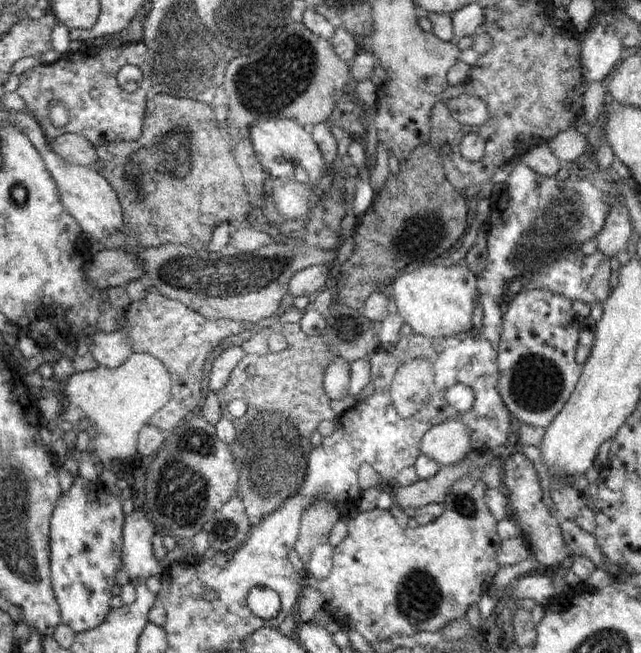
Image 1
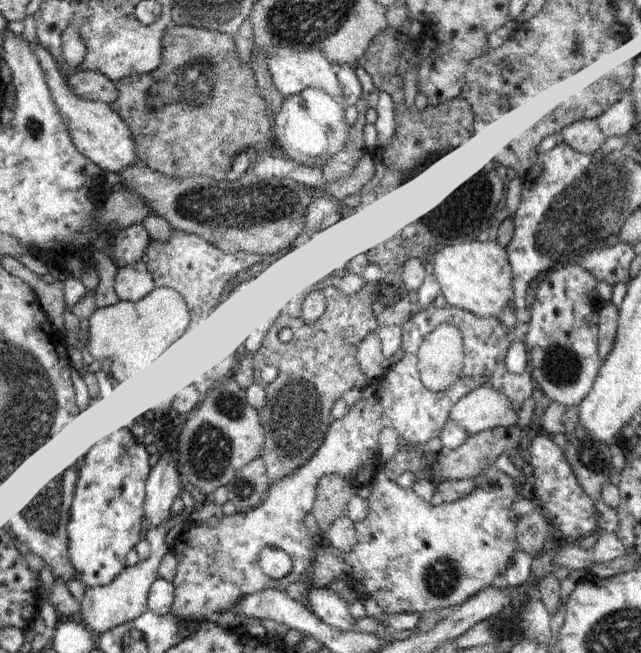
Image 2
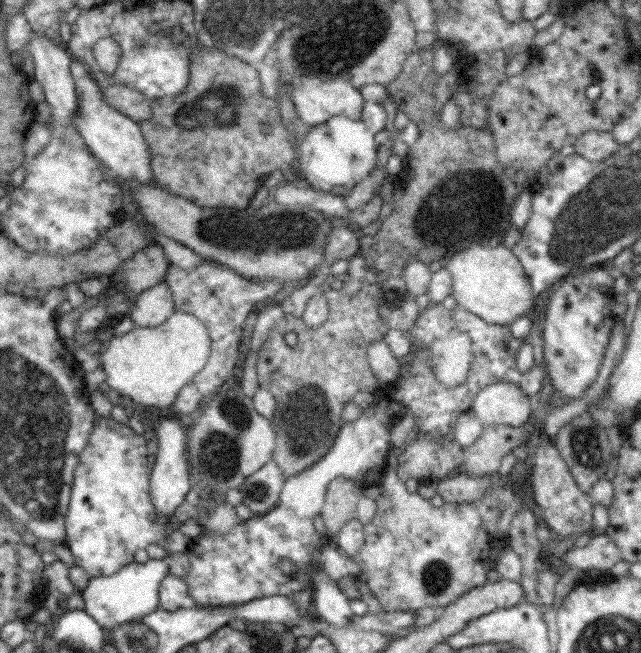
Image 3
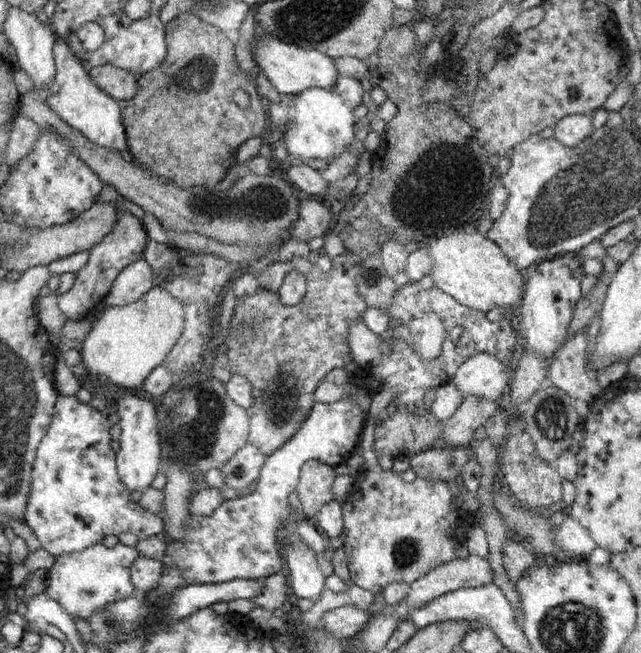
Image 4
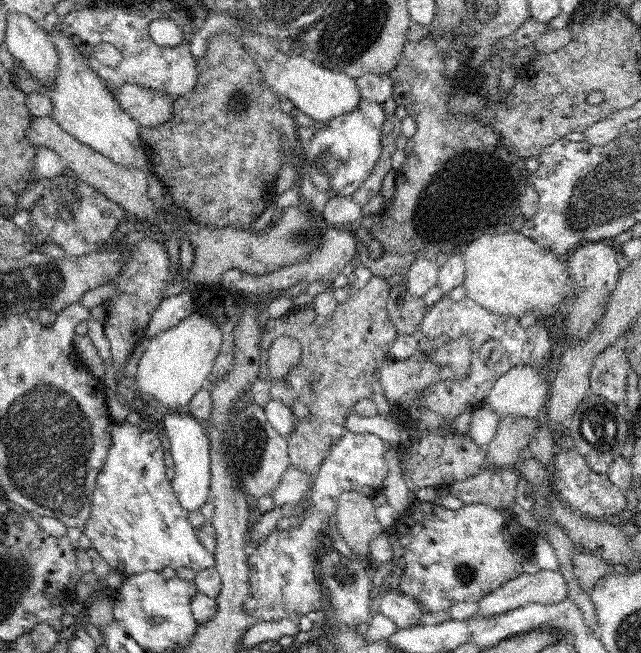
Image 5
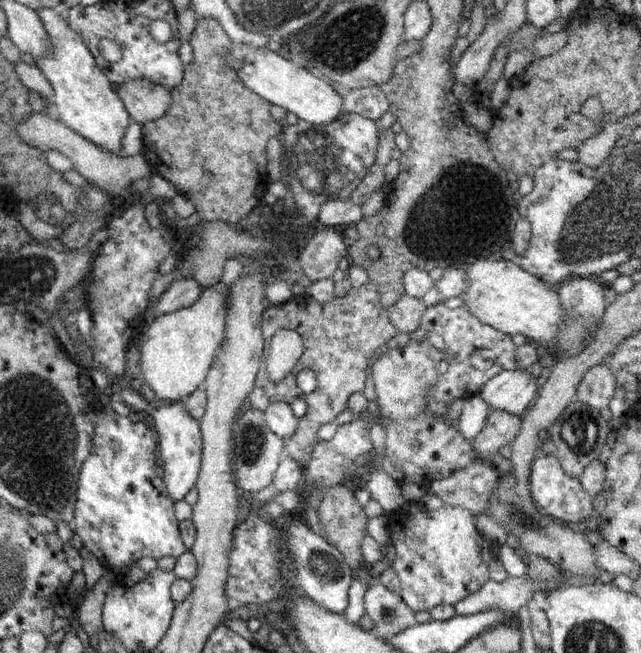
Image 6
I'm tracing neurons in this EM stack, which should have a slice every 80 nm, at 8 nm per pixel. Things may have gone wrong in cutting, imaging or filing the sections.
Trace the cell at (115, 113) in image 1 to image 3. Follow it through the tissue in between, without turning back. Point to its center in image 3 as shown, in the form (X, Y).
(150, 63)

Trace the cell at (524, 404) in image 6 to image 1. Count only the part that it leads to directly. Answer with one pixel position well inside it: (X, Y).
(450, 442)

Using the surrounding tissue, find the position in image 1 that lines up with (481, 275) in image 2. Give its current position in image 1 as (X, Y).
(451, 302)

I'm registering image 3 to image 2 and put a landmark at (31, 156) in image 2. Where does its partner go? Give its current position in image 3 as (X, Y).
(57, 175)

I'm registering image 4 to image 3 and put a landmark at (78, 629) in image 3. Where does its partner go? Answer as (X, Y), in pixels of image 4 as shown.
(40, 611)

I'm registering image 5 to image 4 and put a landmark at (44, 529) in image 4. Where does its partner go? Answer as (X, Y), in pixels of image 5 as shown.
(107, 550)

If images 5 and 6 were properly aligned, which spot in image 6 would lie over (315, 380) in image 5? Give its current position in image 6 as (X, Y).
(311, 376)

